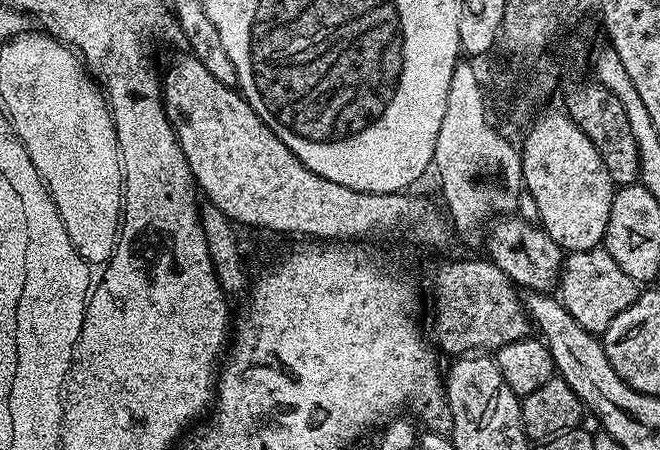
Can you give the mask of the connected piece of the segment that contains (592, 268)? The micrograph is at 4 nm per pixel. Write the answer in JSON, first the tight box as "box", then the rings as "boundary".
{"box":[558,247,638,334],"boundary":[[[603,247],[592,248],[589,252],[570,252],[565,255],[564,266],[560,269],[558,299],[565,310],[578,322],[578,326],[593,334],[603,334],[636,301],[638,285],[619,268],[618,262],[610,258]]]}

